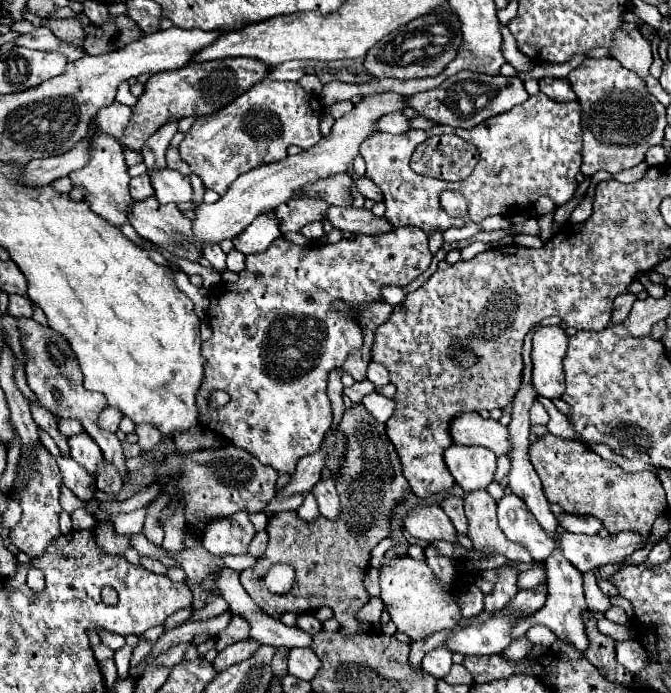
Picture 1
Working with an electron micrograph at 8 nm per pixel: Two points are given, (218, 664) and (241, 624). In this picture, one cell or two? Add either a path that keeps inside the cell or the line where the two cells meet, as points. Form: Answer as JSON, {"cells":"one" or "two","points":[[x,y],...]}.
{"cells":"two","points":[[218,652],[223,651],[225,647],[228,647],[233,643],[238,643],[239,641],[244,641],[248,638]]}

